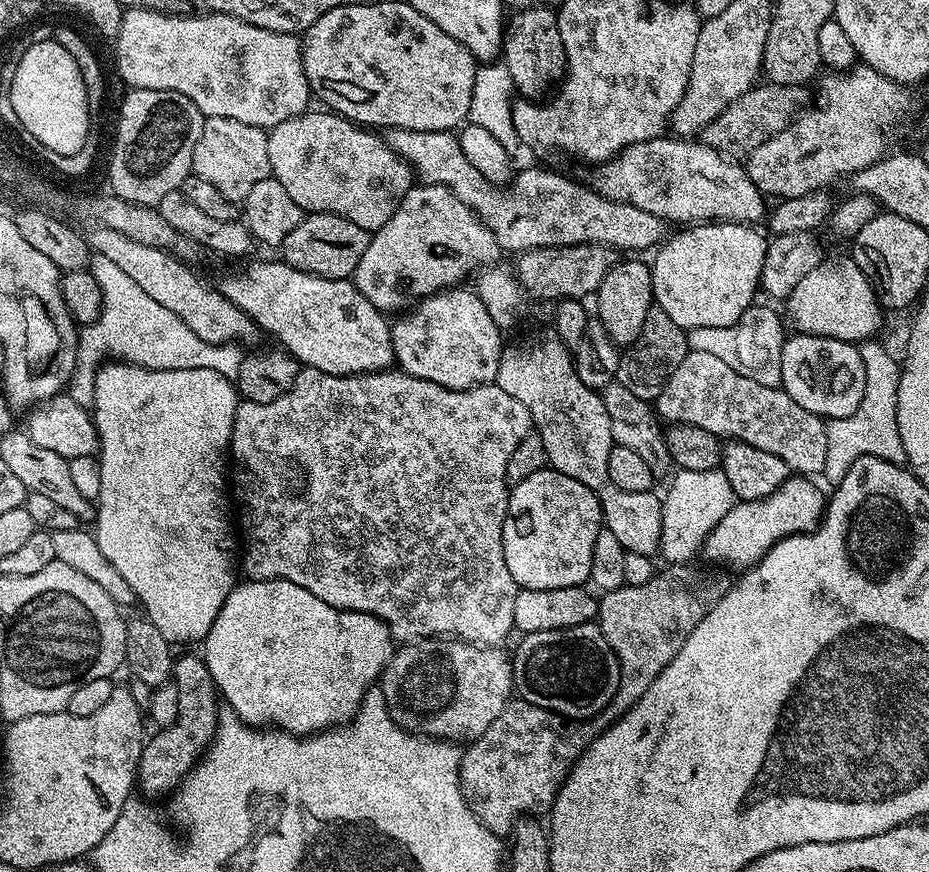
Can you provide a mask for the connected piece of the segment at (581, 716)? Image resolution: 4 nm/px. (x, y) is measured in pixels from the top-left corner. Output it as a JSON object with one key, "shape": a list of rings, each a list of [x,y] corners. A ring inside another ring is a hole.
{"shape":[[[593,622],[591,624],[579,624],[578,626],[570,626],[562,630],[542,630],[541,632],[530,632],[523,637],[524,640],[516,648],[516,653],[511,653],[510,659],[512,662],[512,686],[515,695],[519,699],[530,702],[534,706],[542,706],[551,712],[557,712],[559,716],[566,716],[570,720],[586,720],[593,716],[597,716],[602,709],[604,709],[610,702],[610,698],[614,698],[614,694],[620,685],[620,667],[616,661],[615,654],[610,650],[610,646],[606,642],[606,638],[600,632],[599,623]]]}

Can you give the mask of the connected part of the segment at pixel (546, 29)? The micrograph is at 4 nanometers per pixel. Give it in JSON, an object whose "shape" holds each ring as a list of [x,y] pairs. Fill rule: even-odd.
{"shape":[[[536,2],[532,7],[513,11],[507,17],[502,61],[513,78],[515,91],[521,97],[543,97],[540,95],[548,87],[551,89],[566,71],[562,34],[558,30],[556,13],[555,7],[543,8],[540,2]]]}

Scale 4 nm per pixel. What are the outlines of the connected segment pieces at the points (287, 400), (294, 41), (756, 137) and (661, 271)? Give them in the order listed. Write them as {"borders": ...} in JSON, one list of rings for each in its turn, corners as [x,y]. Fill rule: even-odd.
{"borders":[[[[301,367],[294,386],[282,398],[274,398],[274,402],[259,404],[244,400],[236,407],[234,414],[234,430],[230,445],[230,484],[234,489],[234,508],[238,513],[238,528],[242,533],[242,572],[248,580],[285,580],[294,582],[294,586],[302,586],[302,590],[310,590],[314,598],[322,598],[330,606],[346,612],[365,612],[383,620],[384,625],[390,630],[393,641],[411,642],[413,640],[431,640],[433,638],[455,638],[465,640],[467,644],[479,644],[481,646],[500,646],[504,639],[514,632],[514,598],[518,591],[518,585],[514,582],[514,574],[510,574],[506,567],[506,554],[502,550],[502,526],[508,509],[508,493],[510,485],[506,478],[506,462],[510,462],[510,454],[514,454],[518,442],[526,438],[533,431],[534,425],[530,410],[518,402],[506,390],[502,390],[496,383],[480,384],[476,388],[466,390],[450,390],[438,386],[434,382],[426,382],[422,378],[406,376],[399,370],[385,370],[382,372],[364,372],[360,376],[335,376],[326,374],[322,370]]],[[[145,8],[127,9],[122,26],[114,38],[116,44],[116,72],[128,83],[129,89],[174,90],[186,94],[205,118],[234,118],[246,126],[271,130],[286,118],[300,116],[309,107],[308,79],[302,62],[299,35],[275,32],[254,26],[237,16],[209,11],[208,16],[169,14]]],[[[757,83],[749,92],[730,102],[730,106],[726,106],[726,110],[722,110],[722,114],[718,114],[714,122],[707,124],[700,131],[699,139],[723,156],[746,158],[755,148],[762,146],[762,142],[786,130],[786,126],[790,126],[809,107],[808,90],[803,84]]],[[[697,222],[691,226],[681,227],[676,230],[676,233],[669,235],[655,249],[656,261],[651,261],[650,267],[652,270],[652,299],[655,307],[666,310],[666,314],[670,314],[670,319],[682,329],[691,330],[693,328],[716,328],[729,327],[731,324],[737,323],[743,312],[754,304],[756,292],[761,291],[760,275],[762,274],[762,262],[766,258],[766,250],[768,249],[768,240],[765,237],[760,237],[756,233],[755,227],[746,224],[734,224],[731,222]]]]}

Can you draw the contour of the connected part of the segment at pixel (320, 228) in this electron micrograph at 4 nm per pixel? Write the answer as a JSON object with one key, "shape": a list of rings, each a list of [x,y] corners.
{"shape":[[[313,212],[305,215],[304,220],[298,222],[298,226],[294,226],[294,230],[290,230],[290,234],[286,234],[284,241],[278,245],[278,252],[281,252],[279,255],[282,257],[283,263],[292,268],[308,272],[312,276],[346,280],[355,273],[358,262],[362,262],[362,254],[366,254],[366,246],[370,246],[371,241],[371,235],[367,230],[362,226],[354,226],[354,222],[350,222],[344,216],[335,216],[329,212]]]}

